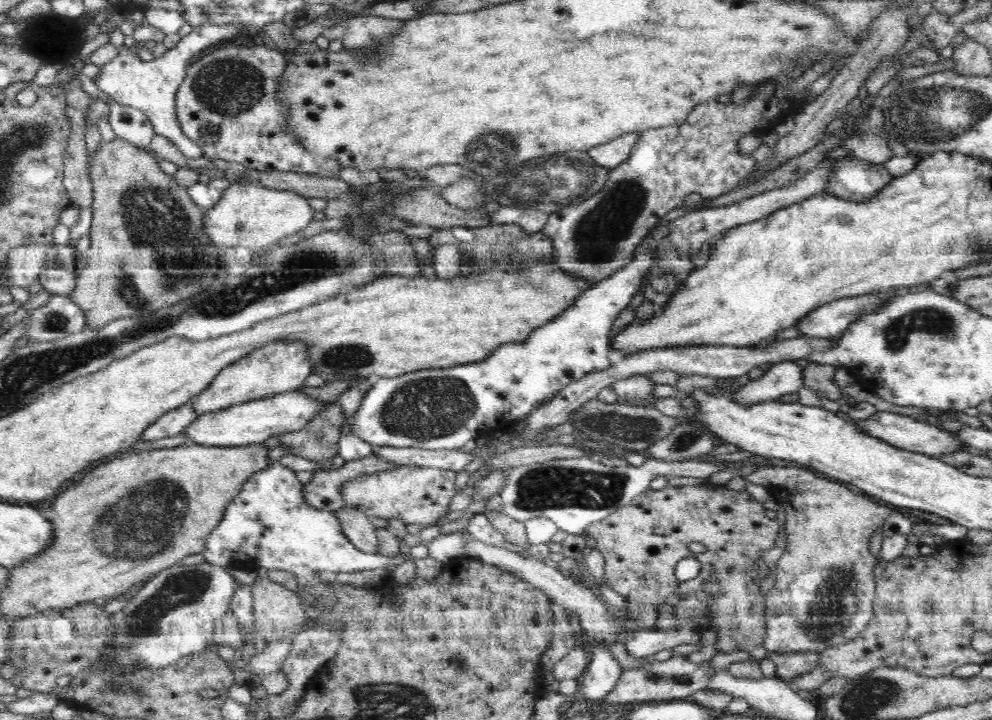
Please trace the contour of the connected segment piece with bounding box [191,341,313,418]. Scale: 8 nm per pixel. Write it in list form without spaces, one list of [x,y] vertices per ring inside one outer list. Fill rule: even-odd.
[[[277,341],[254,350],[249,357],[242,358],[242,361],[227,367],[217,378],[214,378],[208,389],[193,399],[191,404],[194,406],[196,418],[198,418],[205,413],[226,410],[226,408],[238,406],[244,402],[298,391],[306,378],[312,374],[311,365],[307,359],[307,350],[304,349],[304,346]]]

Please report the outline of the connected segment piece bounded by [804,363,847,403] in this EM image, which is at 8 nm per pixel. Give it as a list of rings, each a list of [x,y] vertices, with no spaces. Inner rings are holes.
[[[810,363],[804,368],[805,387],[812,390],[821,390],[831,401],[844,403],[847,397],[835,384],[835,374],[838,368],[826,365]]]

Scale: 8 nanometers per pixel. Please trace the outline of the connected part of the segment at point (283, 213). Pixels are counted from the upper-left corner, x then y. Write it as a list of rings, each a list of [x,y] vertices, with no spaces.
[[[230,184],[222,192],[220,200],[205,209],[202,227],[214,245],[224,248],[264,248],[274,245],[281,238],[305,229],[314,218],[310,202],[298,193],[288,190],[276,190],[260,185]]]

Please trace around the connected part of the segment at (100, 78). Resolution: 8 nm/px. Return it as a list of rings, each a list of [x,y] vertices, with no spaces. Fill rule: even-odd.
[[[240,23],[201,24],[193,27],[192,31],[183,36],[174,48],[168,49],[163,55],[148,62],[140,59],[137,47],[128,48],[123,45],[119,48],[116,58],[100,66],[100,73],[94,81],[98,88],[114,101],[141,110],[152,123],[155,134],[168,139],[186,158],[198,158],[204,155],[202,149],[183,134],[177,119],[175,98],[179,86],[184,80],[189,64],[196,62],[213,47],[229,42],[243,31],[244,27]]]

